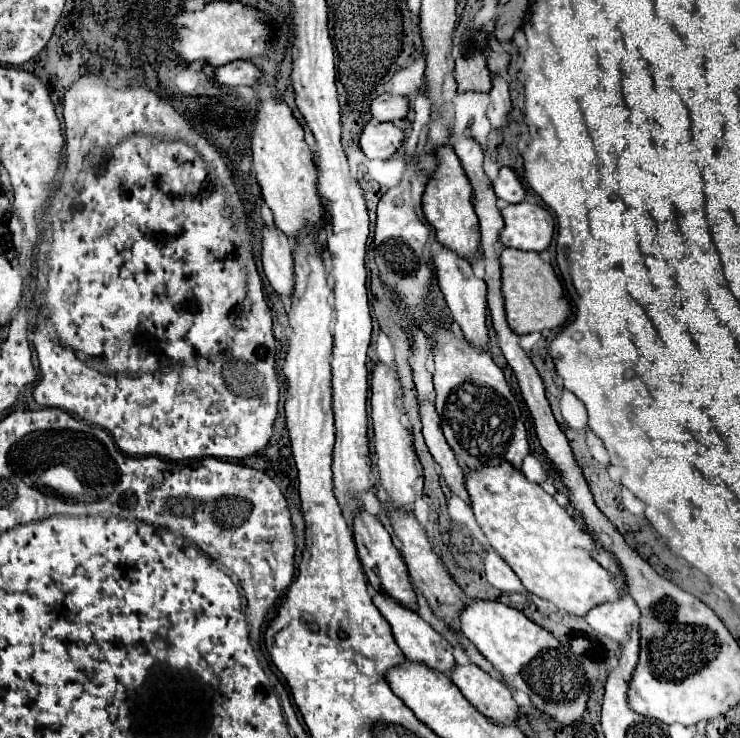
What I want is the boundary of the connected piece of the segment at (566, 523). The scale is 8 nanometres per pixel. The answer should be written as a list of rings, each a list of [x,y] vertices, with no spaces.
[[[510,462],[468,470],[466,490],[470,494],[474,518],[490,546],[514,570],[528,592],[578,616],[584,616],[600,602],[618,600],[624,580],[614,570],[612,562],[610,572],[600,566],[594,538],[586,530],[576,528],[574,518],[560,508],[542,486],[530,482],[520,470],[512,468]]]

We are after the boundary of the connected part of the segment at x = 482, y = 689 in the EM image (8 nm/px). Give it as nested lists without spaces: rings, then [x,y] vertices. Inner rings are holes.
[[[456,664],[450,672],[450,680],[460,688],[470,704],[494,722],[514,722],[518,718],[518,704],[514,702],[508,686],[476,664]]]

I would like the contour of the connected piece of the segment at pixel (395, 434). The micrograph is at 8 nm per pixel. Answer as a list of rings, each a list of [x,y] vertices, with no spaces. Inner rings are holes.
[[[376,362],[372,368],[372,378],[370,378],[370,390],[372,390],[372,420],[374,420],[374,436],[376,436],[376,456],[378,456],[378,470],[380,470],[380,480],[382,486],[386,488],[388,496],[392,498],[392,504],[402,510],[412,510],[416,496],[422,492],[424,476],[422,476],[422,464],[418,462],[418,456],[412,448],[412,438],[410,430],[402,424],[402,408],[398,408],[398,374],[390,366]]]

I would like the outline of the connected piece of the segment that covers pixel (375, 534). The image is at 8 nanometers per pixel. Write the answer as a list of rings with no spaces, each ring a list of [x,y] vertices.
[[[360,508],[358,514],[352,520],[352,534],[354,534],[354,542],[356,542],[356,548],[358,548],[358,556],[362,560],[364,572],[368,576],[368,582],[376,590],[386,592],[392,598],[396,598],[400,604],[416,610],[416,594],[414,594],[412,586],[410,586],[404,560],[402,560],[400,552],[396,550],[396,546],[392,544],[392,538],[384,530],[384,526],[380,524],[380,520],[376,516],[372,516],[370,512],[366,512],[366,508]]]

